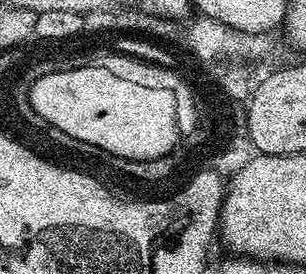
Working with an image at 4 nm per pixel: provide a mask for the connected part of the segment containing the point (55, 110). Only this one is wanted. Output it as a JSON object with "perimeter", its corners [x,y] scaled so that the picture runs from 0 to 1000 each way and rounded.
{"perimeter":[[[346,234],[245,255],[176,248],[101,299],[92,372],[160,456],[379,573],[520,562],[569,507],[569,391],[539,339],[441,321],[425,281],[369,270]]]}

